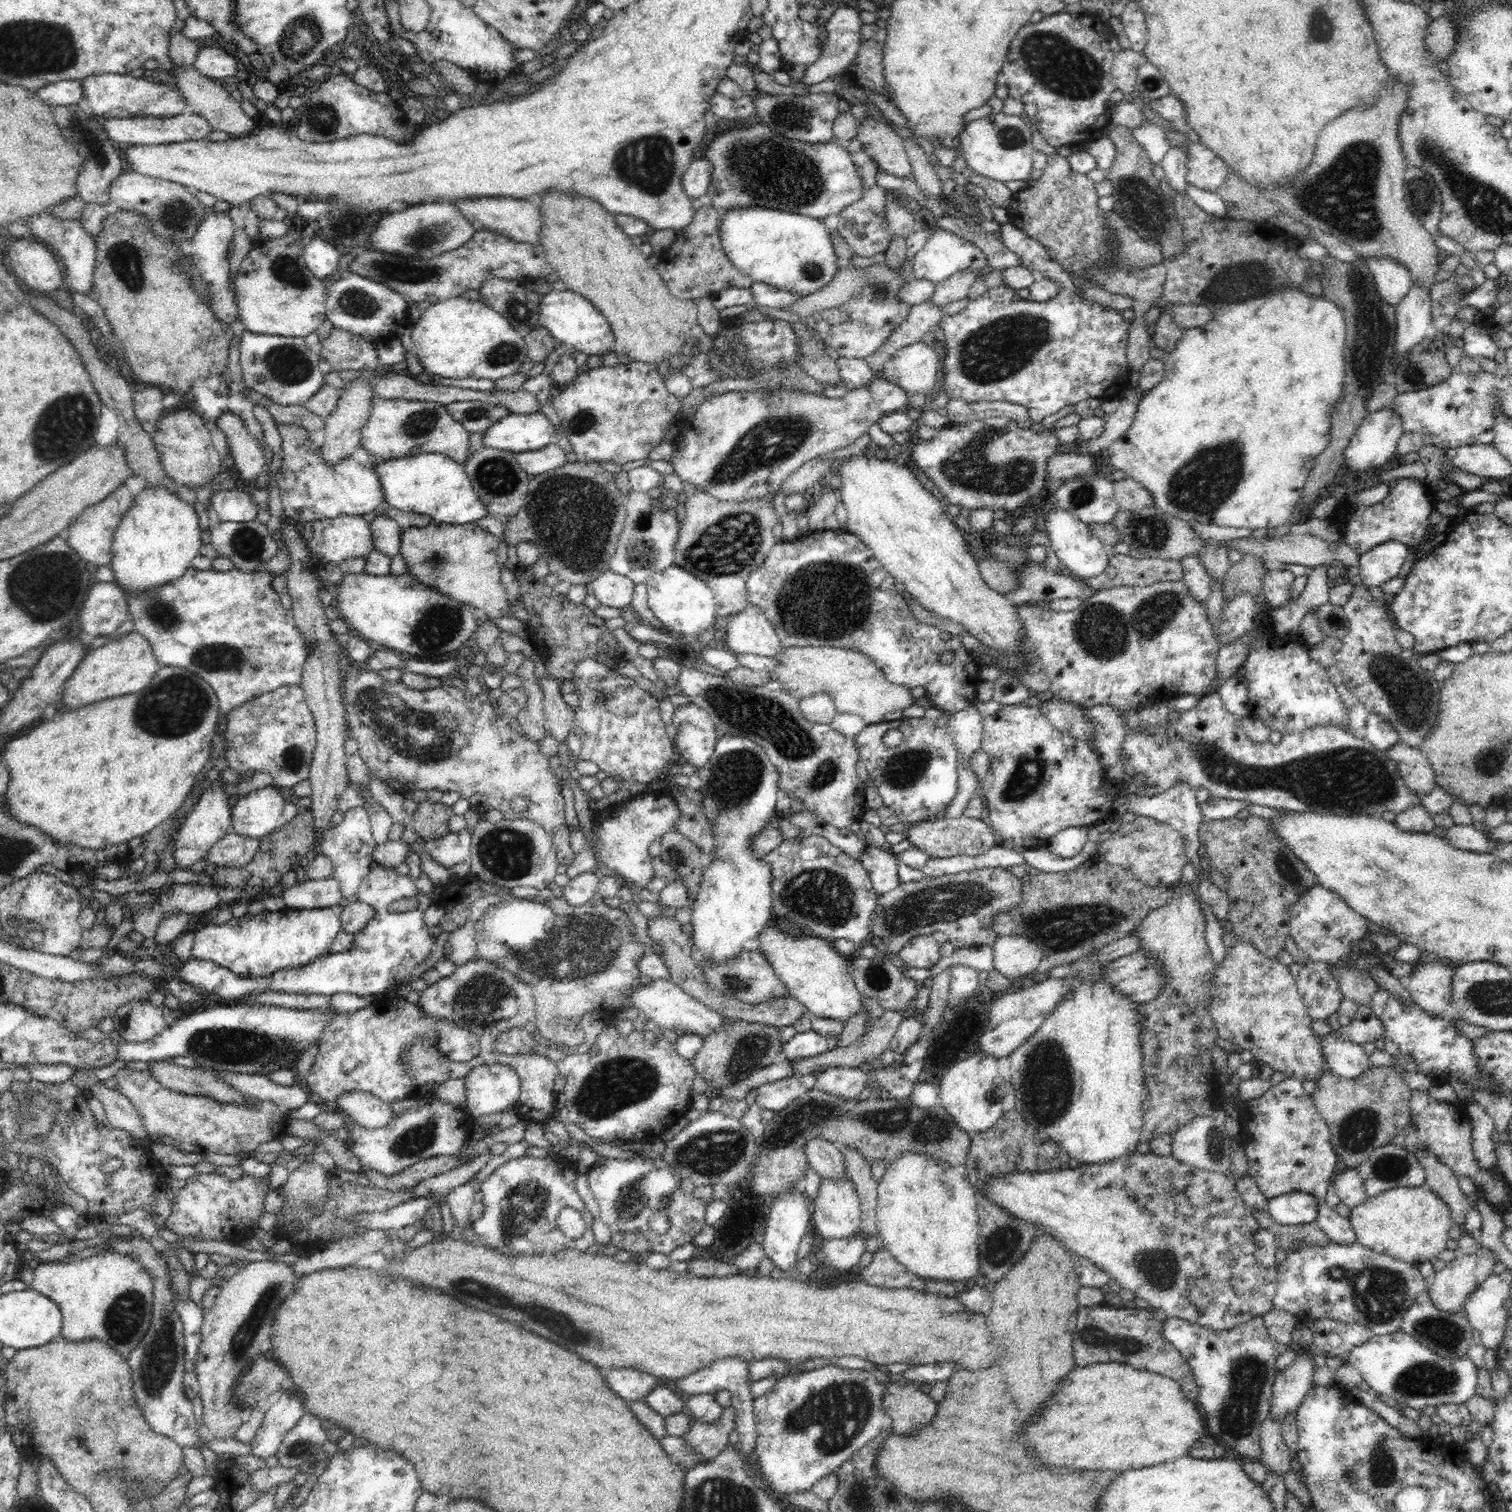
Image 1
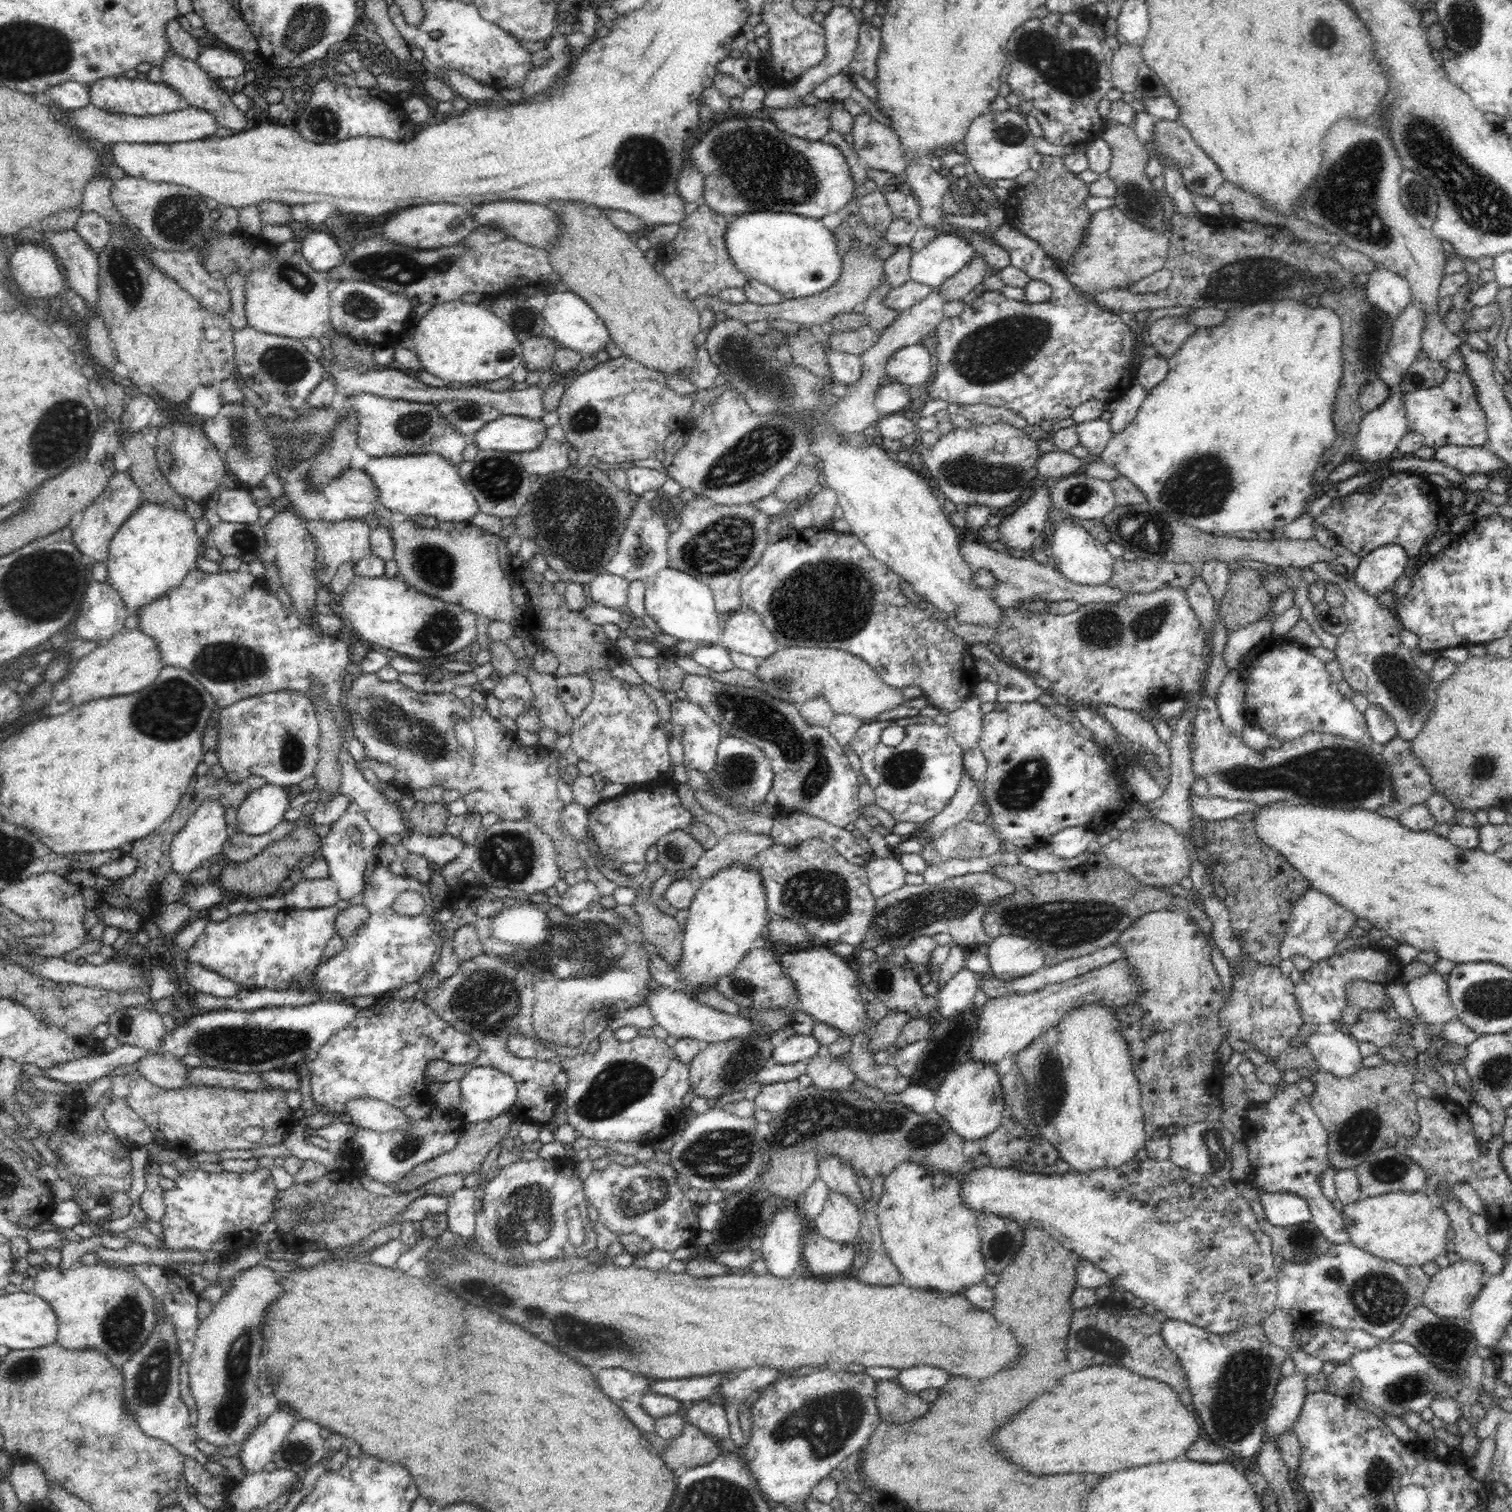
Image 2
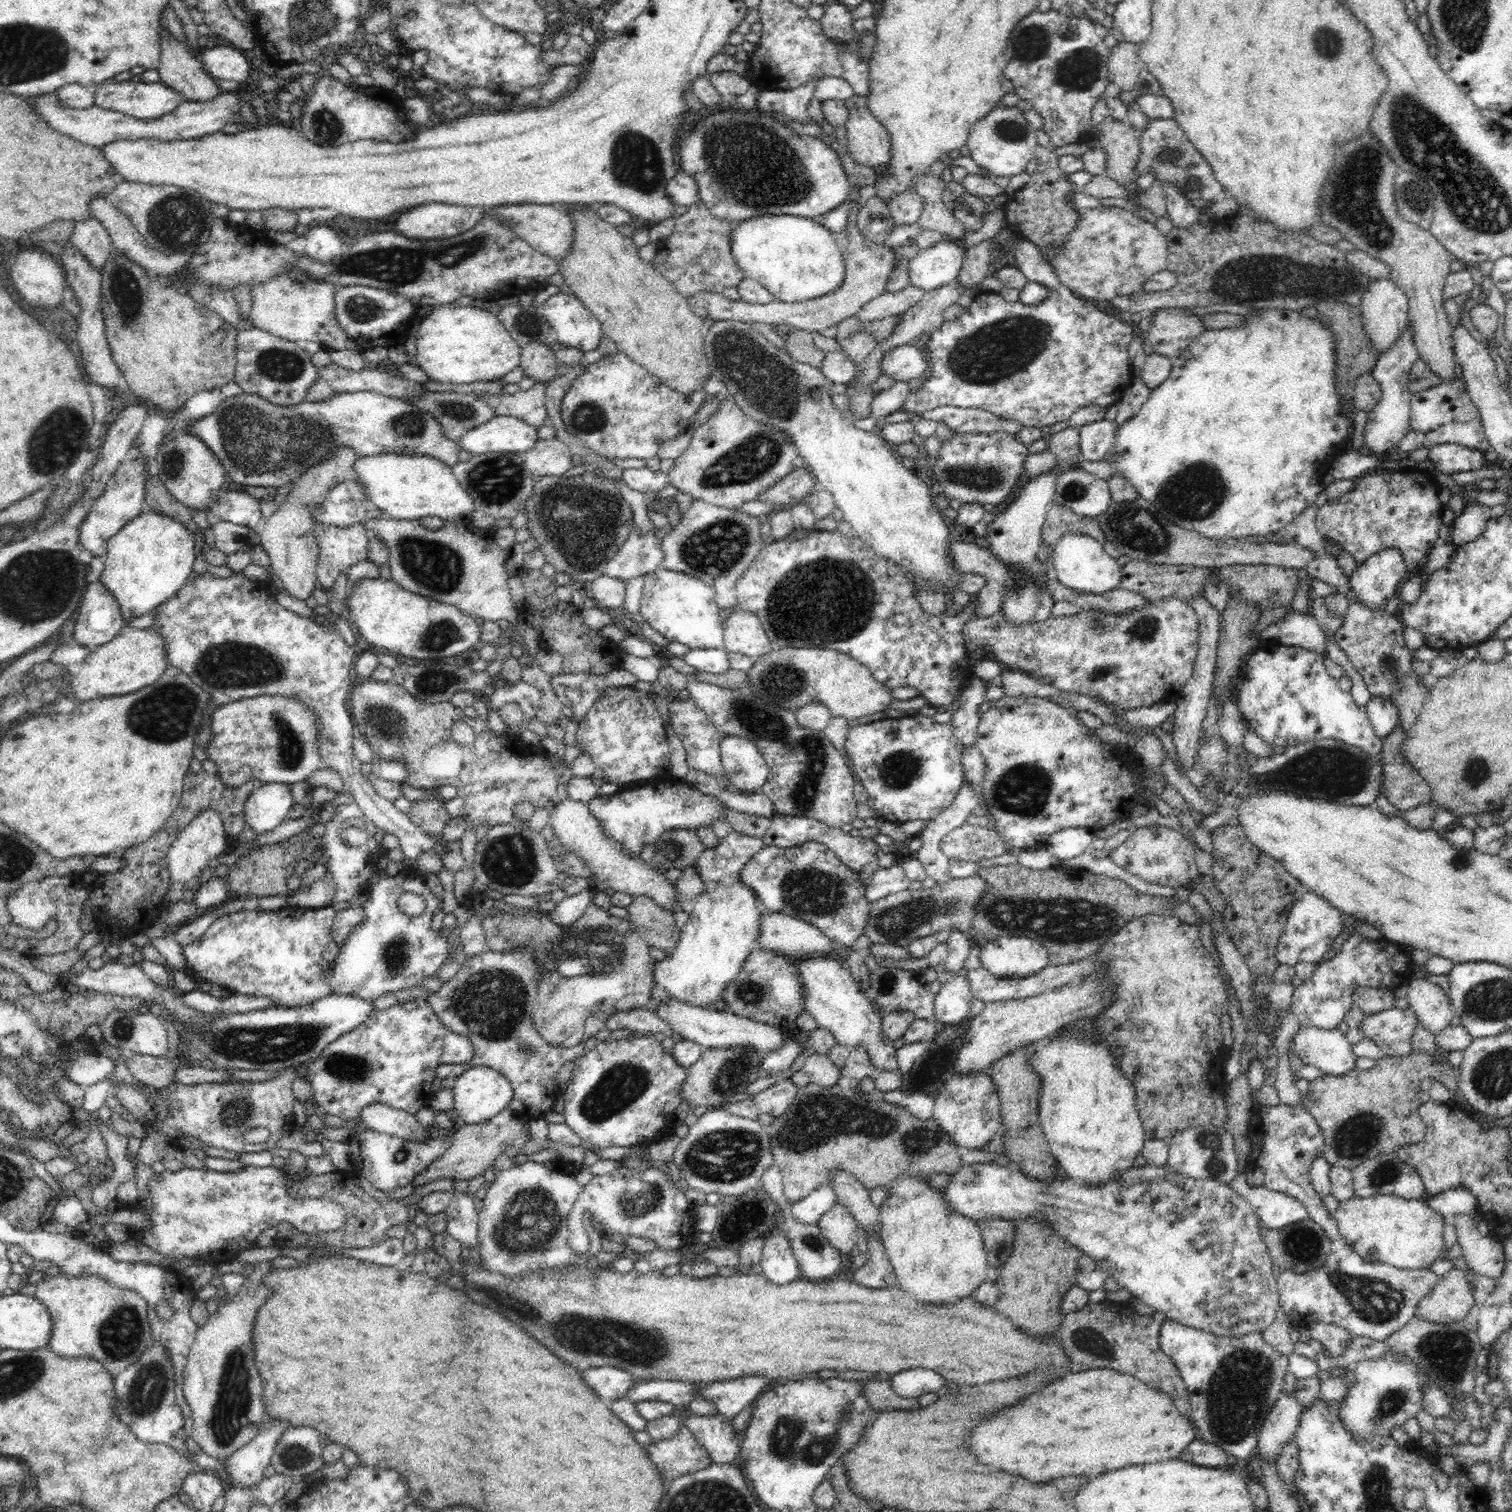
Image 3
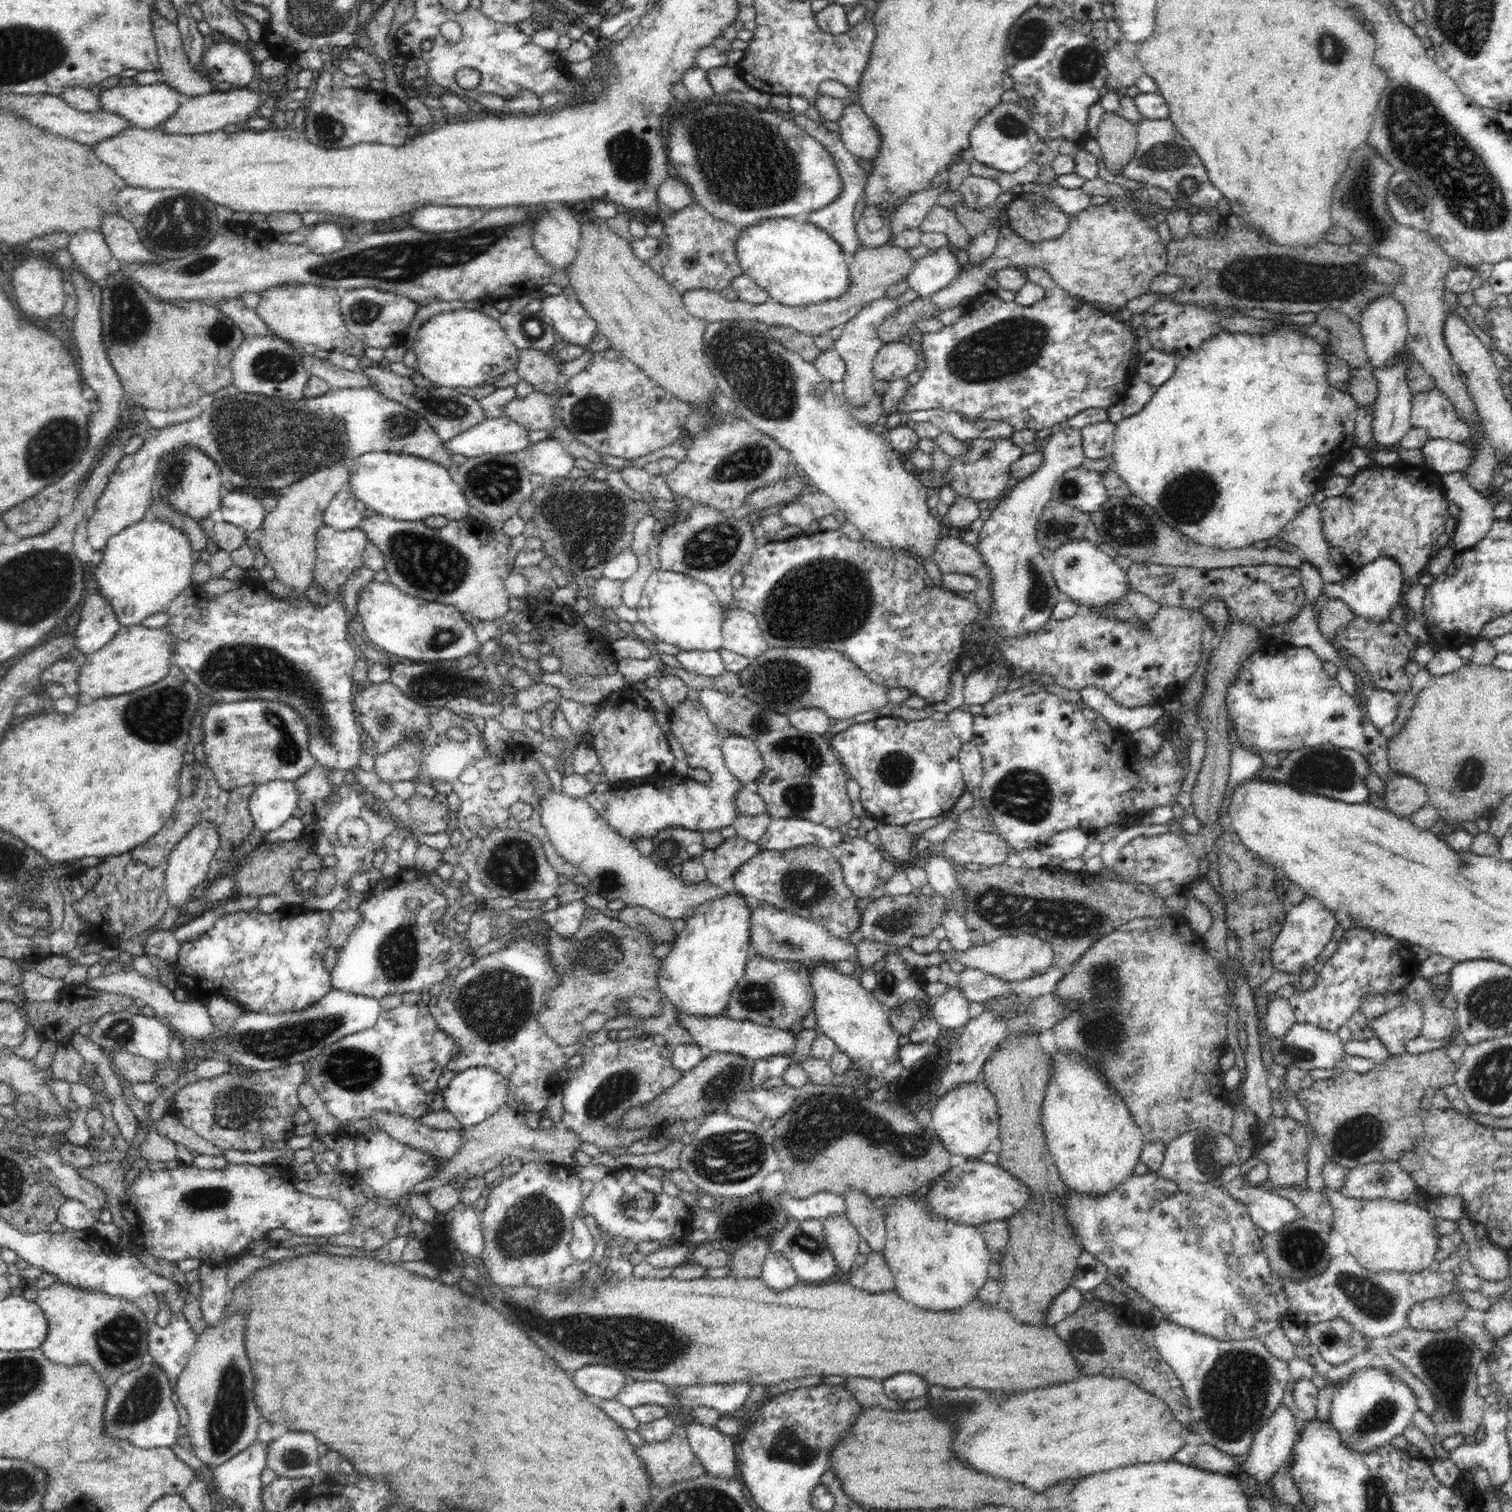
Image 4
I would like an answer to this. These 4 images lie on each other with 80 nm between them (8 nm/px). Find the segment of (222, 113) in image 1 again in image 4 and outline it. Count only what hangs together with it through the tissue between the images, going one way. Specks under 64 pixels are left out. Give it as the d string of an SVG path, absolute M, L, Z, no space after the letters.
M156 8L151 10L151 15L149 17L151 18L152 30L155 34L158 47L158 71L161 72L160 79L162 79L162 81L167 85L170 85L173 89L176 89L180 94L187 94L190 97L212 93L210 80L206 78L201 68L194 68L193 64L188 62L186 53L183 49L183 42L181 41L181 34L177 27L177 23L172 23L164 19L164 17L158 13Z

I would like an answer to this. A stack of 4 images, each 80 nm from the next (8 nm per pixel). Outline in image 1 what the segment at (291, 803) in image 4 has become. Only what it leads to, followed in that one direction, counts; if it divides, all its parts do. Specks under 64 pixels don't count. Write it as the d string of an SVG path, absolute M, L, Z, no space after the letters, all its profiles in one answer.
M268 786L246 794L238 800L231 810L231 831L249 838L262 839L270 835L274 830L280 829L280 817L282 816L286 800L275 786Z

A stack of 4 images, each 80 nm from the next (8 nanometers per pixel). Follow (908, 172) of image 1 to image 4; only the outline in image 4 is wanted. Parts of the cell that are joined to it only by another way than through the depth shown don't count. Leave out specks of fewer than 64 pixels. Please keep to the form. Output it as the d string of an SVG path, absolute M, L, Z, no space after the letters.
M852 103L845 106L837 123L842 142L857 159L870 160L874 158L881 138L873 120L863 111L861 105Z

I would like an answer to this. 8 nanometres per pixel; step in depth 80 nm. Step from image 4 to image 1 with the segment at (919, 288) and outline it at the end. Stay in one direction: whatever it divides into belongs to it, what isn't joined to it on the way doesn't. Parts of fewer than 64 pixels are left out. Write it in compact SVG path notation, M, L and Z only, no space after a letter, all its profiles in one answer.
M930 227L930 234L921 251L916 253L910 264L914 279L928 280L928 282L938 285L943 280L951 278L966 269L976 269L979 273L984 274L987 270L986 255L978 246L968 242L966 238L960 235L952 234L952 231L942 230Z

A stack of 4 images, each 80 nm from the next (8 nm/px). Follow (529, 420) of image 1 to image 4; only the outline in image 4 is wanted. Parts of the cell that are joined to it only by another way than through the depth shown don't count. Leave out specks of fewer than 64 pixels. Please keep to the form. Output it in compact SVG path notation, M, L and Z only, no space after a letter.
M506 416L486 419L449 441L443 441L446 450L466 457L508 453L520 455L528 443L528 429Z

